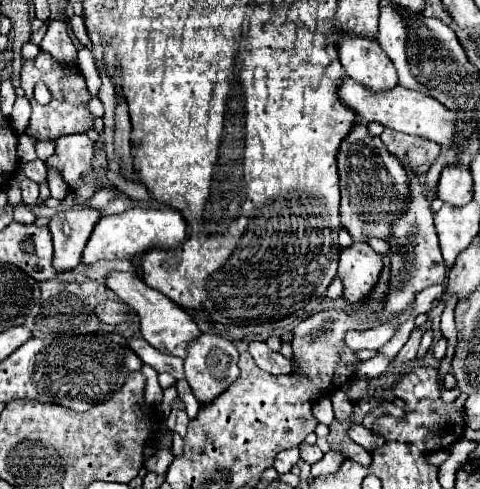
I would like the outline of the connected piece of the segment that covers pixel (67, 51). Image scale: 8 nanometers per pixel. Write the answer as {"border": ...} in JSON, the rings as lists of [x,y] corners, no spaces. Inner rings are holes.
{"border":[[[66,19],[48,21],[48,33],[44,35],[40,49],[48,51],[52,59],[60,61],[62,65],[76,65],[76,47],[72,45],[66,29],[68,29]]]}

